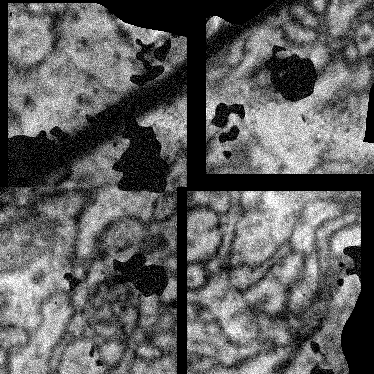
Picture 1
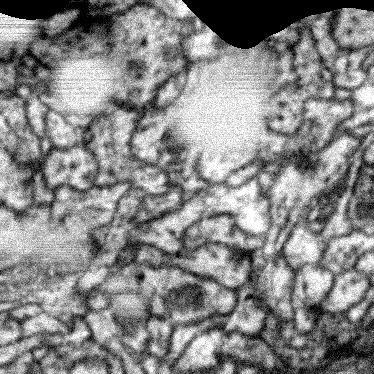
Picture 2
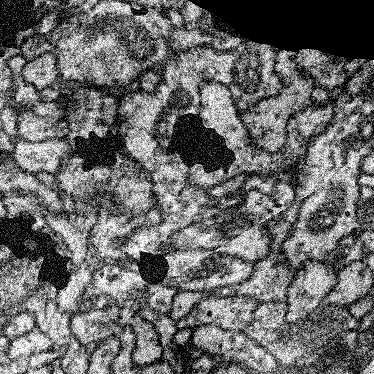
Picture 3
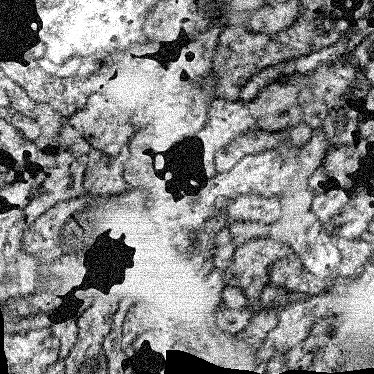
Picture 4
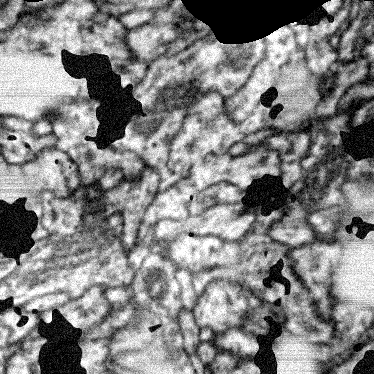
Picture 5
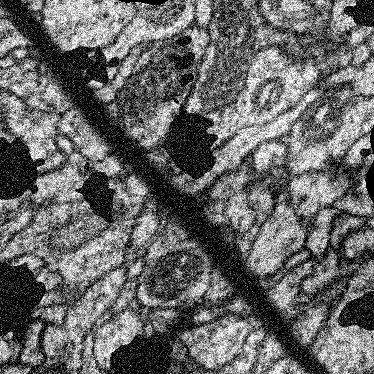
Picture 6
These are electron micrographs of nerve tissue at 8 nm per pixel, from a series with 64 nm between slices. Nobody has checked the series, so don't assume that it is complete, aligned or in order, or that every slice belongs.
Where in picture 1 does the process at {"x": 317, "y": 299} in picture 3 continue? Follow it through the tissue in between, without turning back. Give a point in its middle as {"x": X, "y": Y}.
{"x": 245, "y": 277}

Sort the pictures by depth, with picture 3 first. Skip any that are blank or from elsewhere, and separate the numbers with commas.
3, 2, 5, 4, 1, 6

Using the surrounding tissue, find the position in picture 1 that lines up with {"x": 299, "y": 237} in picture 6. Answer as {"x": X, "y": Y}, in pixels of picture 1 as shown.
{"x": 284, "y": 226}

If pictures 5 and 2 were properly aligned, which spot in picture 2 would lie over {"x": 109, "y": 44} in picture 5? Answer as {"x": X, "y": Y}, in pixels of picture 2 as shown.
{"x": 166, "y": 48}

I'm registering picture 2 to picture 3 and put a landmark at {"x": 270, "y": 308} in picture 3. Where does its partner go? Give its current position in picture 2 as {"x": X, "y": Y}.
{"x": 279, "y": 312}

